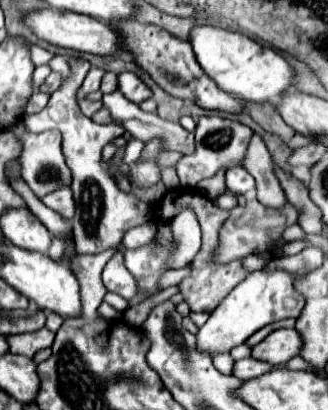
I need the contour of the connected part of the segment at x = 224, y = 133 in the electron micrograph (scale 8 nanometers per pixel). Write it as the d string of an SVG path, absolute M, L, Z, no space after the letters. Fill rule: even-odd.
M200 116L196 124L196 152L192 156L182 156L176 164L180 184L186 188L194 188L200 180L210 178L216 174L220 166L238 166L240 160L244 158L248 140L252 136L252 130L236 120L222 118L222 116Z

